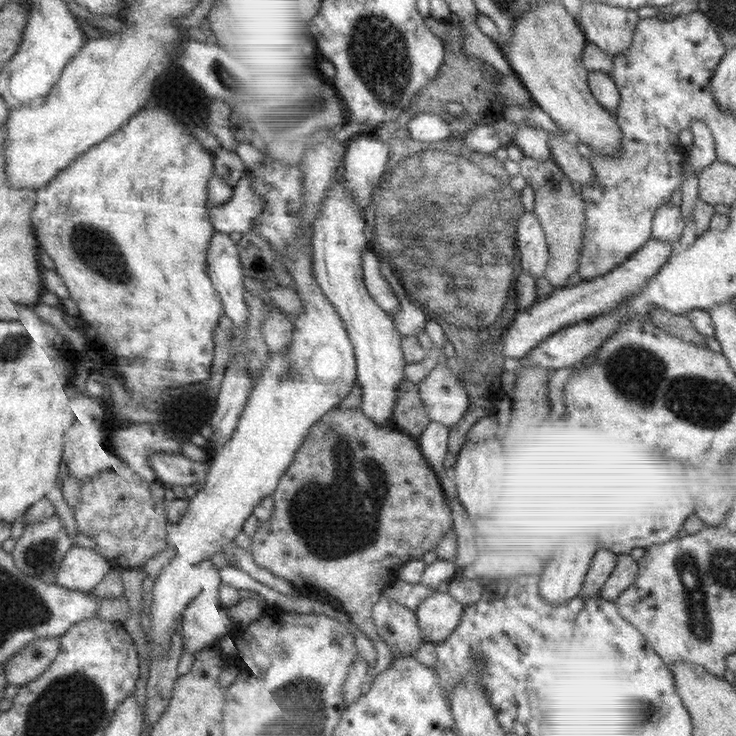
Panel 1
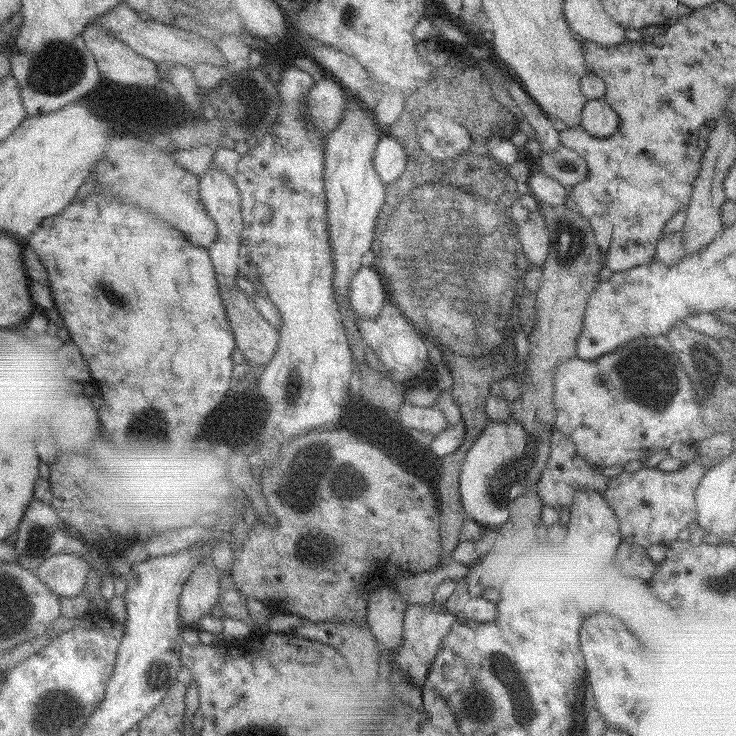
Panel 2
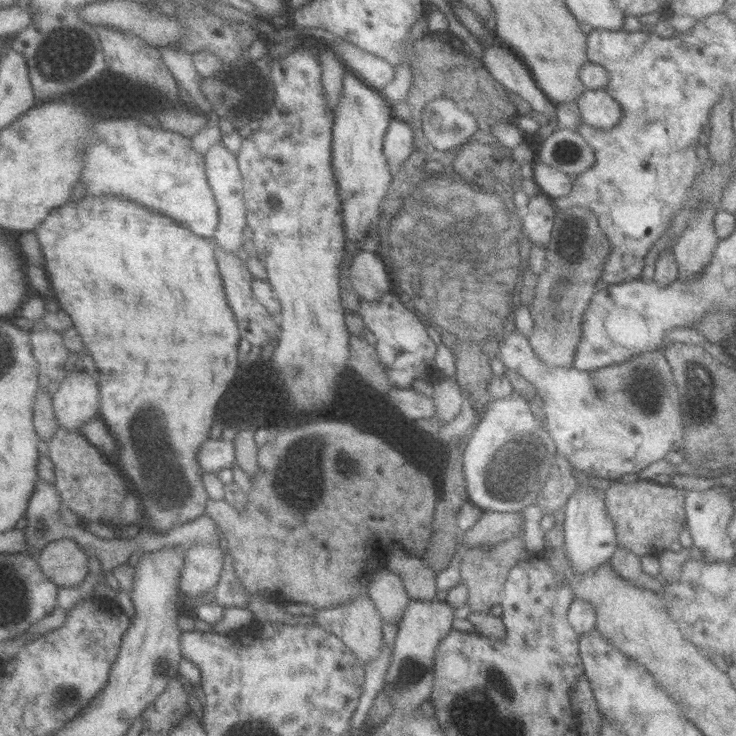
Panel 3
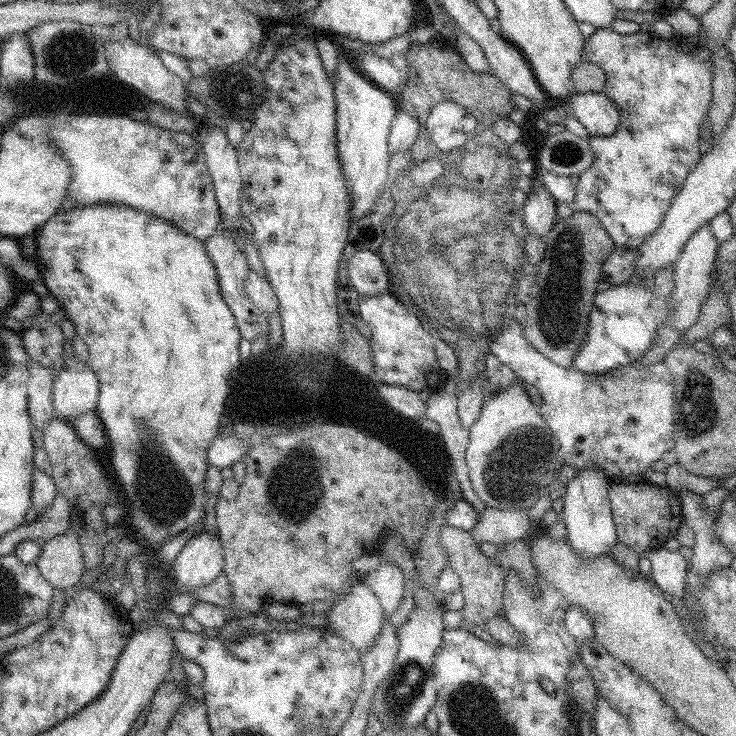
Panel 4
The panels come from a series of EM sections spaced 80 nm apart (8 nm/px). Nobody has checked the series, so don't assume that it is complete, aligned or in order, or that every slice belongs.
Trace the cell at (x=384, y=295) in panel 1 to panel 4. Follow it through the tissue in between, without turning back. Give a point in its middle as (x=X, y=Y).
(x=368, y=275)

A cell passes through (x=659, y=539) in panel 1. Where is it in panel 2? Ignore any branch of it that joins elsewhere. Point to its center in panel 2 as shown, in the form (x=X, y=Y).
(x=653, y=506)

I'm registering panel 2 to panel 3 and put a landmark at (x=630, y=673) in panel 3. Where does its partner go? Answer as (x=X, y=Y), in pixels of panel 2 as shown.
(x=634, y=661)

